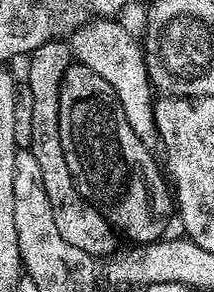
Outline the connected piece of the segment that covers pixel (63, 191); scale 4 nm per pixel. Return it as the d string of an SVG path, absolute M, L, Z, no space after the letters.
M62 39L45 41L34 53L29 54L28 61L30 66L26 69L24 81L32 91L32 143L29 150L32 155L36 155L36 164L40 166L44 191L48 191L48 203L52 207L52 219L56 219L56 228L60 230L60 235L66 242L72 243L72 247L80 247L80 251L95 259L109 258L119 248L119 234L95 205L91 205L78 194L72 171L68 171L68 159L64 159L64 147L60 143L60 83L64 79L64 71L68 71L72 64L69 44Z

